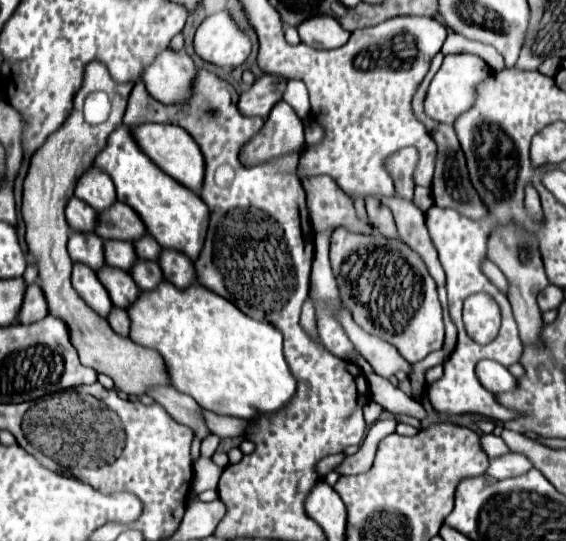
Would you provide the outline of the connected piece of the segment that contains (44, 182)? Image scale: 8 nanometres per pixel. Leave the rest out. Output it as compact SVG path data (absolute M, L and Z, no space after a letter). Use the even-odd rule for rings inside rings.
M92 62L86 68L84 84L78 90L74 98L74 110L66 118L66 122L60 126L60 130L52 132L44 146L32 156L30 168L24 180L24 198L22 198L22 218L26 224L26 246L28 254L32 258L32 264L38 268L38 278L40 278L40 288L44 292L44 298L48 302L48 312L56 318L60 318L70 332L70 342L78 350L80 362L88 368L94 368L96 372L104 372L110 376L116 384L116 388L124 390L130 396L142 396L146 390L154 384L168 384L168 374L166 366L162 362L162 356L156 350L144 348L130 338L124 338L116 334L108 322L96 314L72 288L70 284L70 272L72 272L72 260L66 250L70 226L64 216L64 208L68 198L74 194L76 180L80 174L92 164L96 154L104 148L106 138L112 130L116 130L122 124L122 116L128 104L128 96L134 84L118 84L112 82L108 70L100 62ZM90 92L106 92L110 102L112 102L112 112L106 122L102 124L88 124L82 114L84 100Z

